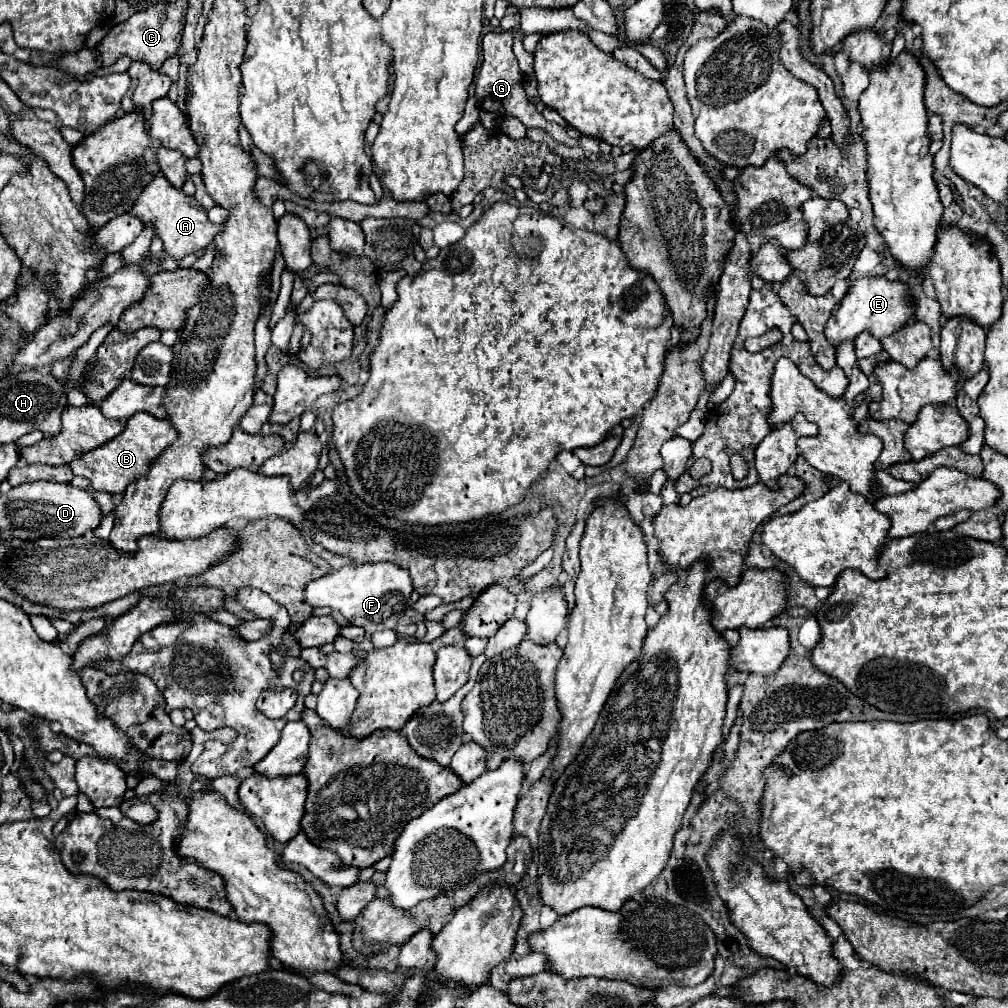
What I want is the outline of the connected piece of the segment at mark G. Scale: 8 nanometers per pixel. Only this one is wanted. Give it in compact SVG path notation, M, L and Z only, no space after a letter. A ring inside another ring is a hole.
M489 32L481 40L482 68L480 68L480 76L476 82L476 102L482 110L488 112L496 112L502 116L514 116L518 118L526 128L542 128L546 130L556 142L562 142L566 146L578 146L578 140L570 138L566 128L556 124L556 122L548 122L528 100L526 100L526 92L522 86L522 74L516 62L516 56L512 52L512 36L509 32Z

